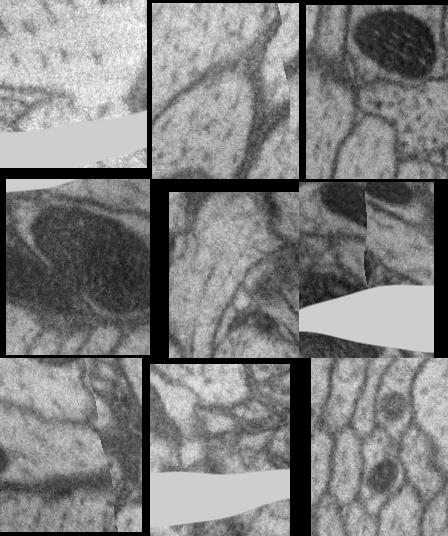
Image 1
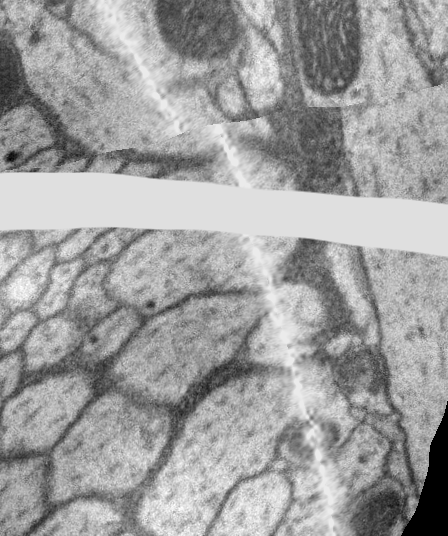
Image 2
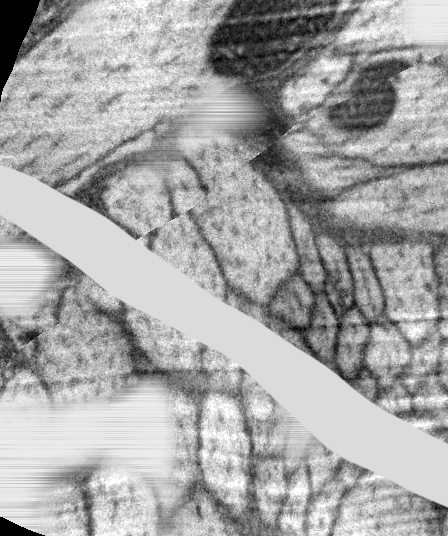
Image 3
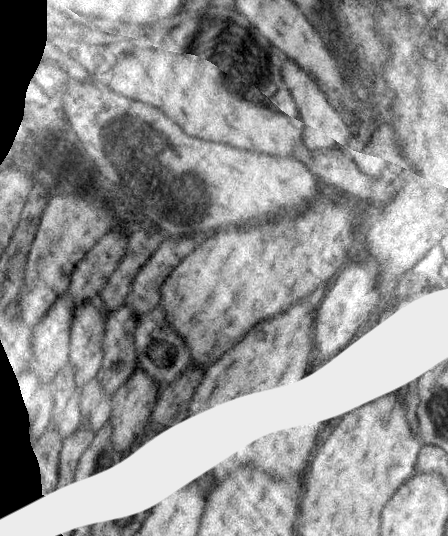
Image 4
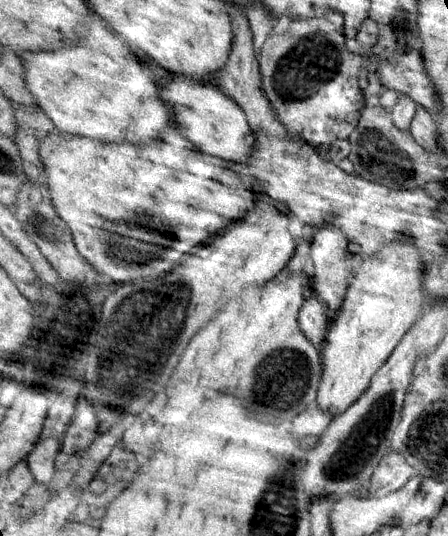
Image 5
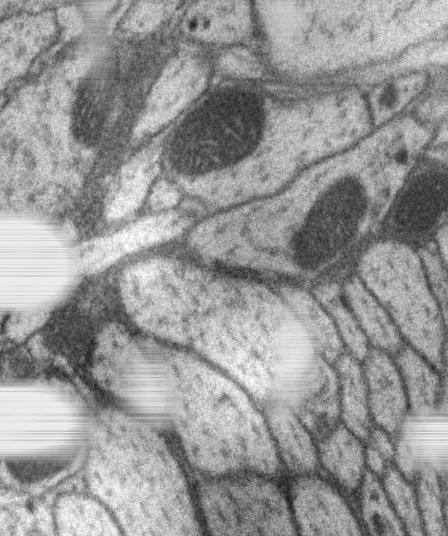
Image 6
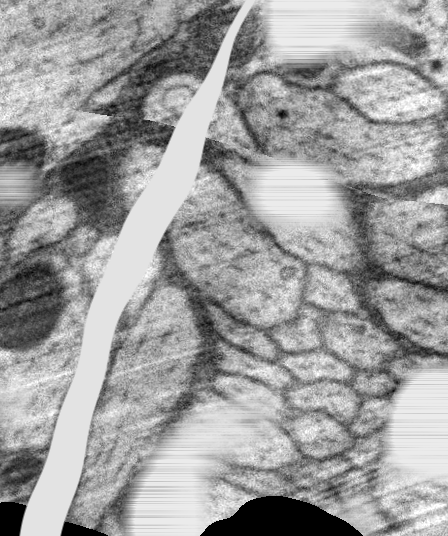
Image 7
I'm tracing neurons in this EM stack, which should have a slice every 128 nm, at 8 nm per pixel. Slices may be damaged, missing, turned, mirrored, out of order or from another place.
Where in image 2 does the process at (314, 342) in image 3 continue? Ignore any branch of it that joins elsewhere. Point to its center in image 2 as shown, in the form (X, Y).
(55, 302)

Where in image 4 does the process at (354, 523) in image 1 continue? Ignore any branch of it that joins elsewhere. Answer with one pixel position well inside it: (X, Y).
(97, 406)

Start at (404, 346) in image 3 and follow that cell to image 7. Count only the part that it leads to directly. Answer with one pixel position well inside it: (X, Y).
(317, 433)

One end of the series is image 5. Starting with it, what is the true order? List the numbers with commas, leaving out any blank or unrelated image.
5, 1, 4, 6, 2, 7, 3

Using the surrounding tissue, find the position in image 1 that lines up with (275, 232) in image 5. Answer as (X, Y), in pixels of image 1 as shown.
(118, 442)

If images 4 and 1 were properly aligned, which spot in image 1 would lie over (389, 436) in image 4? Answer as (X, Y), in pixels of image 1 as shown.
(331, 75)

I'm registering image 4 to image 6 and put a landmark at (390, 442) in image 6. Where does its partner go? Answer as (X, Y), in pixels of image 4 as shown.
(92, 373)

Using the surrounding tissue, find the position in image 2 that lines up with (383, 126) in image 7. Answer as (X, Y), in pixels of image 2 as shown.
(231, 482)

